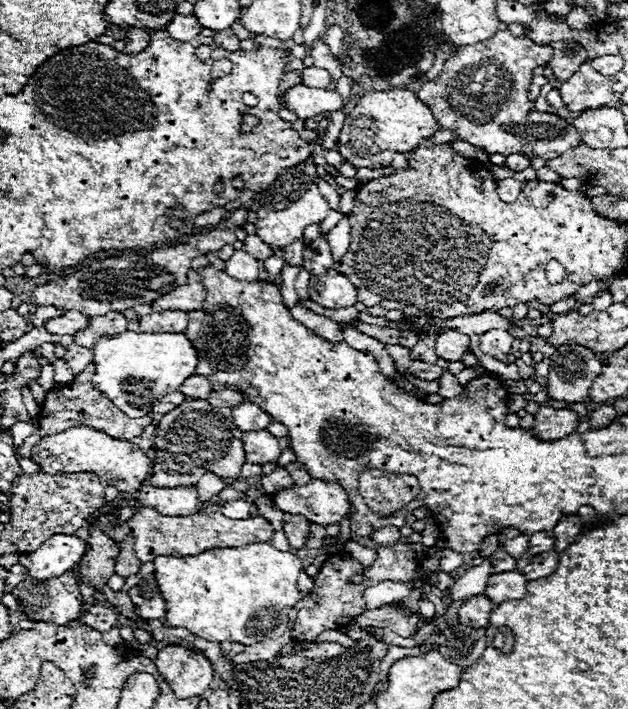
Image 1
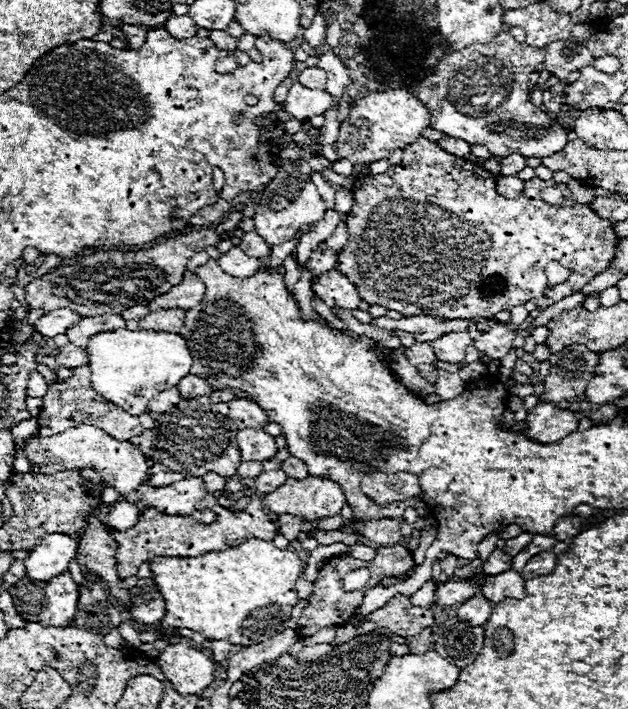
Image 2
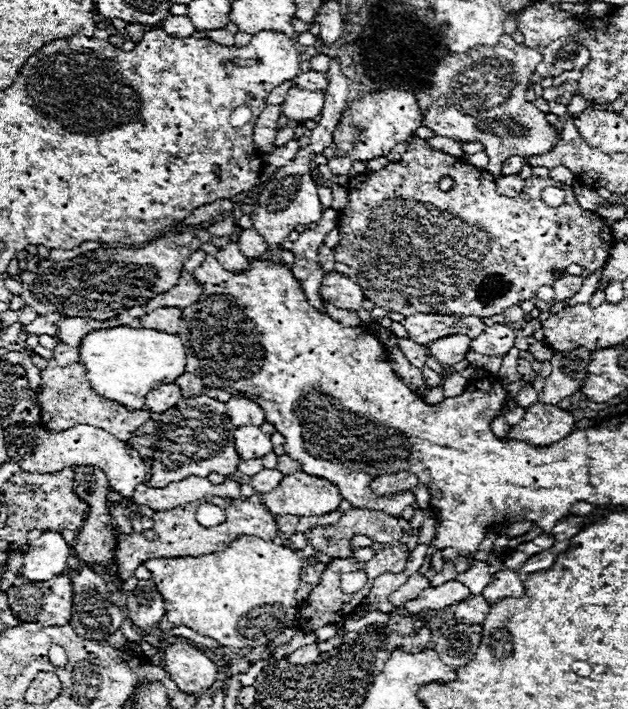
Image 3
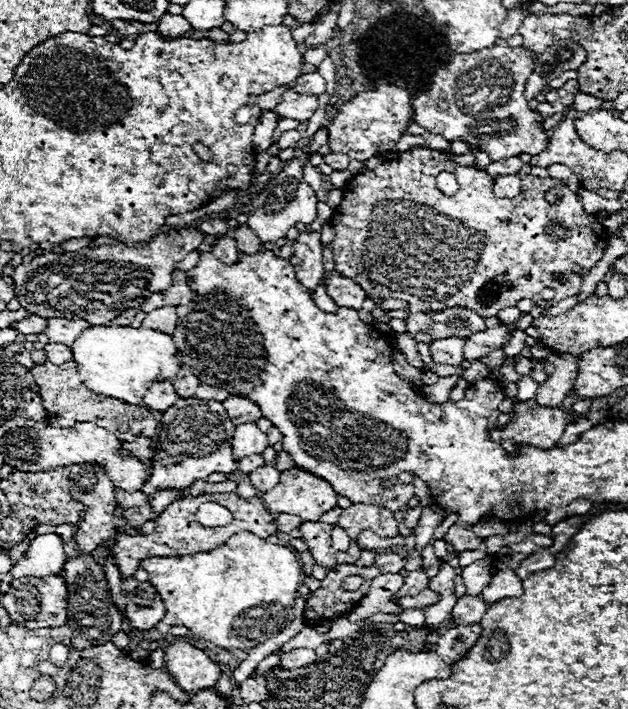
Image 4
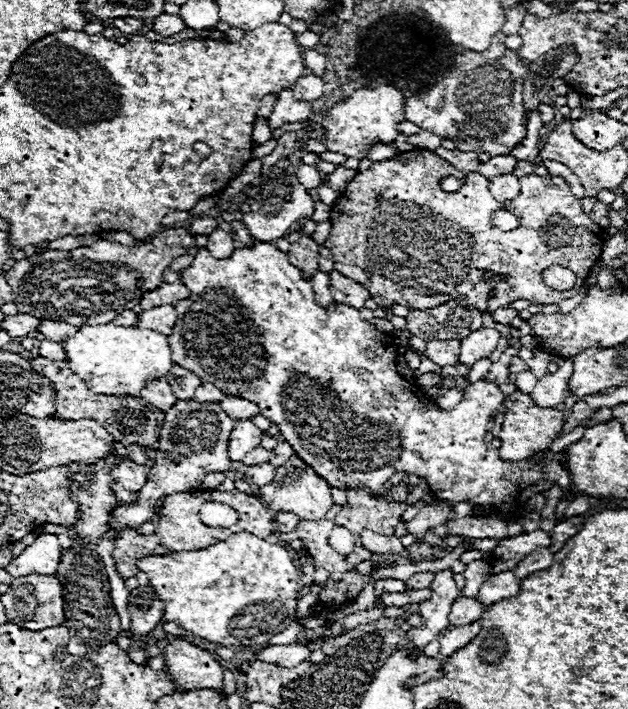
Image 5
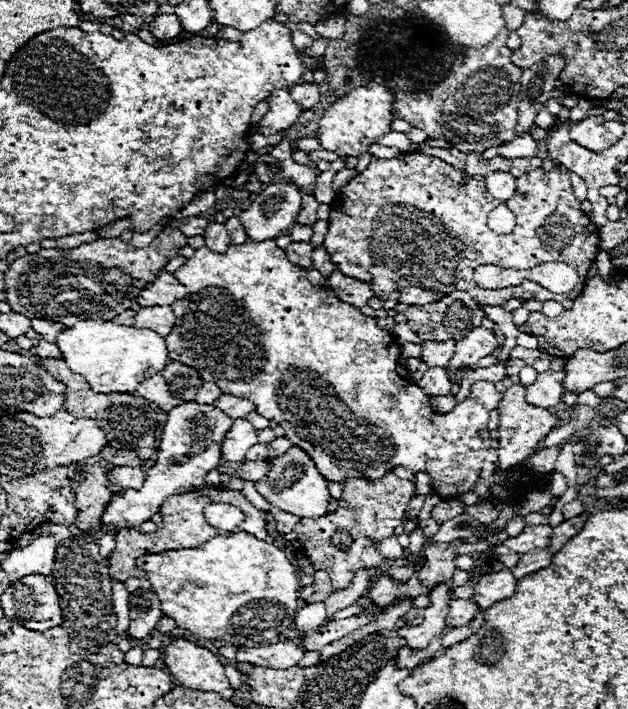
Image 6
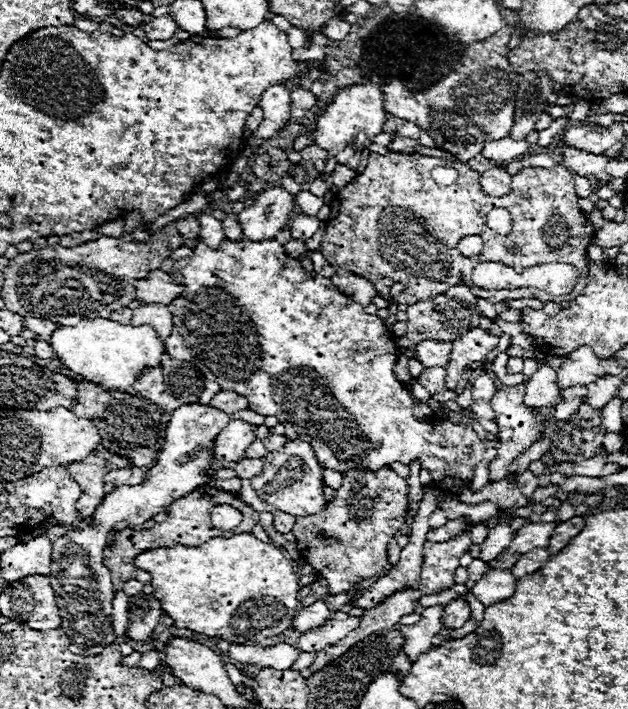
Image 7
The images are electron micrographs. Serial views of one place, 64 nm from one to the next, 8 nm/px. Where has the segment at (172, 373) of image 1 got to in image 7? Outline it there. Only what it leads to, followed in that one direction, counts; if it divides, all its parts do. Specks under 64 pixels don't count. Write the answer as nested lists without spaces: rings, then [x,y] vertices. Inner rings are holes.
[[[86,318],[76,326],[58,326],[50,344],[56,348],[58,360],[66,368],[104,390],[132,386],[144,368],[160,366],[164,352],[164,342],[150,326],[124,326],[108,318]]]

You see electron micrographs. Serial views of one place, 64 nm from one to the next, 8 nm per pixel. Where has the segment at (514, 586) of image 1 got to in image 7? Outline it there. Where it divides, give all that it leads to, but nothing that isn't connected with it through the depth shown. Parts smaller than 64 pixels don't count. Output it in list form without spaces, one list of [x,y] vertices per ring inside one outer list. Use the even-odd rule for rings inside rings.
[[[490,568],[474,586],[472,594],[476,600],[480,600],[484,606],[502,602],[514,594],[516,578],[510,570],[494,570]]]

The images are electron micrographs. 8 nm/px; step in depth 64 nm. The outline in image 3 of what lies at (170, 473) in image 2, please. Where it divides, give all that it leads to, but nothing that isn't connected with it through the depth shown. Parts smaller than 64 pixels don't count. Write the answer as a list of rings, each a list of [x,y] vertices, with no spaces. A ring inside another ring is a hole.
[[[208,396],[180,398],[176,406],[162,414],[152,414],[152,418],[158,422],[158,440],[154,444],[156,458],[152,458],[146,486],[164,488],[188,476],[206,478],[210,472],[230,476],[236,472],[240,456],[234,448],[234,426],[226,414],[224,402],[216,402]]]

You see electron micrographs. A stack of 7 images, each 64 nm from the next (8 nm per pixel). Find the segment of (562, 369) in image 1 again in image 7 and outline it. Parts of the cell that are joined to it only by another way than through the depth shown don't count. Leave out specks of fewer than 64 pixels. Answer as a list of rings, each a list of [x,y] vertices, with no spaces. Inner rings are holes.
[[[548,364],[540,366],[538,372],[526,382],[524,402],[530,408],[552,408],[562,402],[558,388],[558,374]]]

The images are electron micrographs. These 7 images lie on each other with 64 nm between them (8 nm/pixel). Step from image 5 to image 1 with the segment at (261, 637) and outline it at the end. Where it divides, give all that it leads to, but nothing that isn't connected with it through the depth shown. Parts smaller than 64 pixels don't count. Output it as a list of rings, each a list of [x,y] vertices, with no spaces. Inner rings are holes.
[[[266,542],[238,548],[212,548],[196,556],[158,556],[154,576],[166,596],[166,628],[186,628],[212,642],[240,642],[244,646],[266,638],[280,638],[288,630],[288,608],[302,600],[298,574],[302,560]]]

